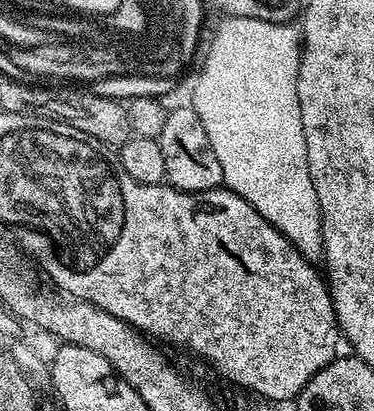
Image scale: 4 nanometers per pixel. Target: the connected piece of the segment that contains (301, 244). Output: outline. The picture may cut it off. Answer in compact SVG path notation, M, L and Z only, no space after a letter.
M229 16L221 20L223 22L214 30L214 39L205 47L210 52L210 62L206 62L202 82L197 82L198 98L190 94L189 105L198 102L196 116L200 116L204 132L208 132L208 144L212 144L216 160L220 160L225 189L248 200L248 204L252 204L252 208L256 208L256 212L276 227L309 262L317 263L322 258L322 213L308 172L308 148L304 144L304 124L300 120L294 30L268 20Z

